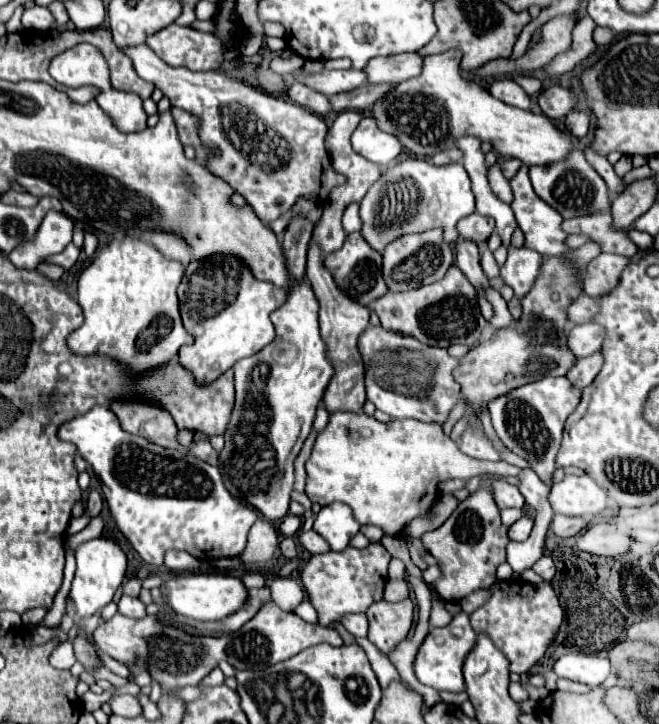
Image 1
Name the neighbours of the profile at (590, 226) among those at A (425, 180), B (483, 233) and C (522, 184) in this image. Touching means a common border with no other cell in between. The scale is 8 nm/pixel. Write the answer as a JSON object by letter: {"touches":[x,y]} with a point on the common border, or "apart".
{"A":"apart","B":"apart","C":{"touches":[563,228]}}

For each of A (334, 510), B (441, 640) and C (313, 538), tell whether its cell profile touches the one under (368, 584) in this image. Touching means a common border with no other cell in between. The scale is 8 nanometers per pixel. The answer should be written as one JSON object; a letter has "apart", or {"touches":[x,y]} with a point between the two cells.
{"A":{"touches":[340,550]},"B":"apart","C":{"touches":[321,553]}}

